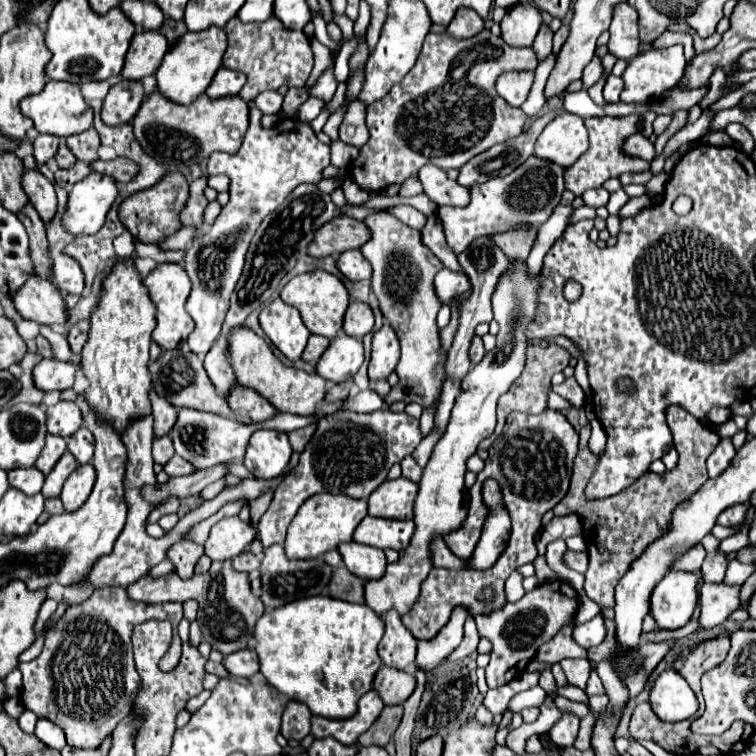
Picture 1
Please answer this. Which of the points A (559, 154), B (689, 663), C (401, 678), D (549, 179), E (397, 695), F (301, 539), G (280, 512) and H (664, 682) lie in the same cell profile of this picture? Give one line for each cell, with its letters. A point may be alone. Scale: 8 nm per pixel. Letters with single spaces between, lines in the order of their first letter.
A
B
C E
D
F
G
H

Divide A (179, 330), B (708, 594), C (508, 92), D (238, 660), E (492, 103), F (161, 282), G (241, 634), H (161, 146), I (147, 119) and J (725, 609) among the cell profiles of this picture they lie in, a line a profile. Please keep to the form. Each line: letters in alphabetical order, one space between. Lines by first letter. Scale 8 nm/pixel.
A F
B J
C
D
E
G
H I

